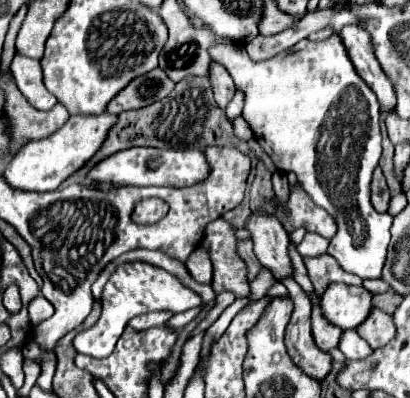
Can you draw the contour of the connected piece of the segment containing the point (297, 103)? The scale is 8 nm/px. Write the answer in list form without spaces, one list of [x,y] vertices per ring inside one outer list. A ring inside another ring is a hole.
[[[334,32],[330,38],[320,42],[304,40],[264,62],[250,60],[244,46],[240,44],[218,44],[210,50],[210,54],[230,72],[236,88],[244,94],[242,118],[248,122],[258,144],[272,158],[276,168],[282,172],[296,172],[298,182],[310,194],[310,198],[336,218],[338,232],[330,240],[328,254],[336,258],[342,270],[352,272],[362,280],[382,278],[392,216],[386,212],[376,212],[370,204],[370,180],[382,150],[380,106],[370,86],[358,78],[354,64],[346,54],[346,46],[342,46],[342,38],[338,38]]]

